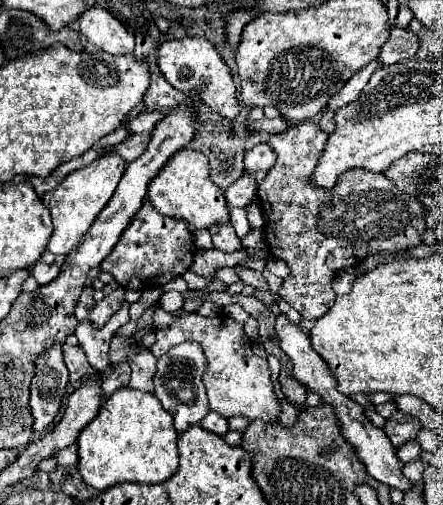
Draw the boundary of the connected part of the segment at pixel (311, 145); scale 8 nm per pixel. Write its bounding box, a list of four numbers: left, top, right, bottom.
[258,121,424,321]

